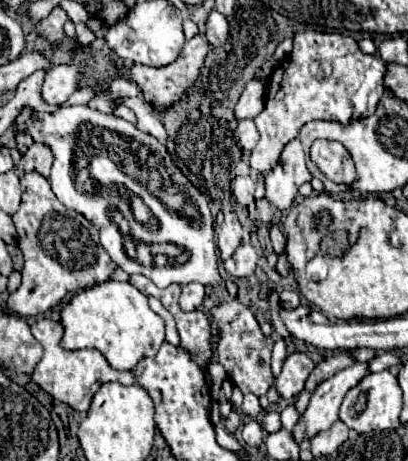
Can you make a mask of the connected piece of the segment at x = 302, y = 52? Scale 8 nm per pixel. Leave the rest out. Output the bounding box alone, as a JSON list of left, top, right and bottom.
[250,31,386,175]

